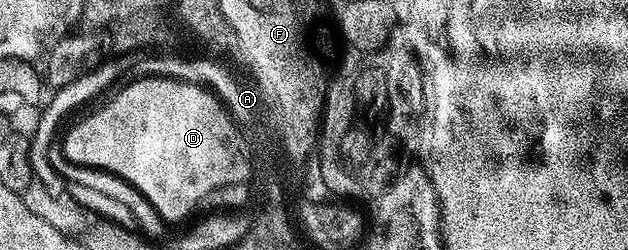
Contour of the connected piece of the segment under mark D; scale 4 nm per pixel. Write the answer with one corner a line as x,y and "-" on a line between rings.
155,75
143,80
133,80
125,83
125,85
125,88
113,100
106,101
97,112
82,117
65,136
62,136
64,156
70,163
80,164
82,167
100,168
102,171
112,172
114,175
120,176
126,183
130,183
137,188
153,204
161,218
167,222
180,220
183,216
190,214
193,215
197,211
196,196
206,195
207,187
215,184
225,184
224,180
240,177
242,162
238,158
238,146
232,140
232,127
229,126
228,120
224,120
224,111
221,108
216,108
217,104
213,100
208,100
207,94
196,92
196,88
191,88
191,86
160,84
158,83
158,77

